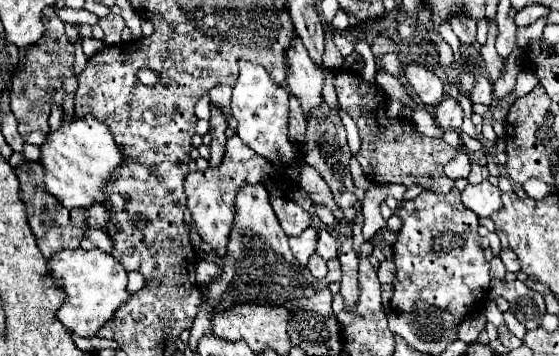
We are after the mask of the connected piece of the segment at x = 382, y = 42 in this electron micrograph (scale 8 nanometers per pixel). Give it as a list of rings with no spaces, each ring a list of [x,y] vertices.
[[[383,34],[375,36],[375,38],[373,38],[373,42],[371,42],[371,52],[375,54],[377,72],[383,72],[383,66],[381,66],[381,58],[383,58],[383,54],[399,52],[399,50],[401,50],[401,48],[399,48],[399,44],[397,44],[397,42],[393,42],[391,38],[387,38],[387,36],[383,36]]]

